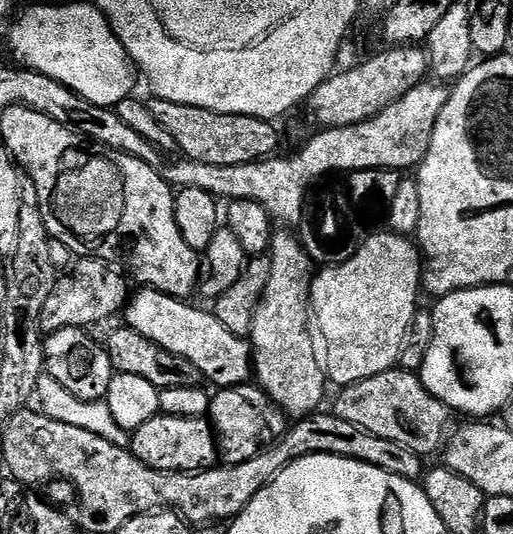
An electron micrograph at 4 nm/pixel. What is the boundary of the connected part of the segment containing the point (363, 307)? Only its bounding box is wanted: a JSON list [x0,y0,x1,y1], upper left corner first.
[310,232,423,388]

